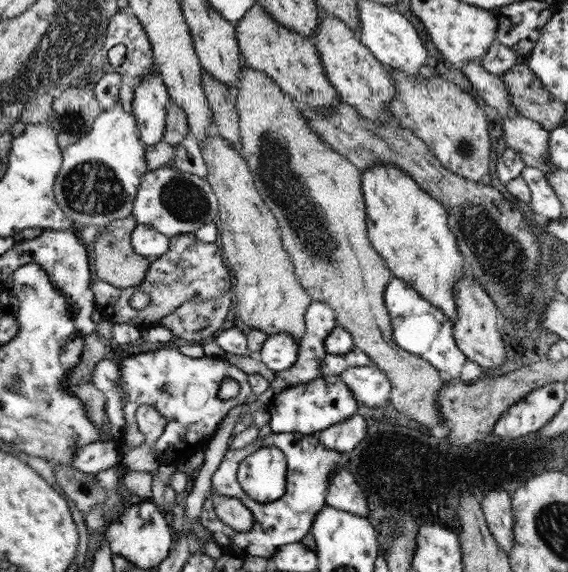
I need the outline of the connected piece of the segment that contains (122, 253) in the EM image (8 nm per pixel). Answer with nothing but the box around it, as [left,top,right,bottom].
[91,216,151,289]

